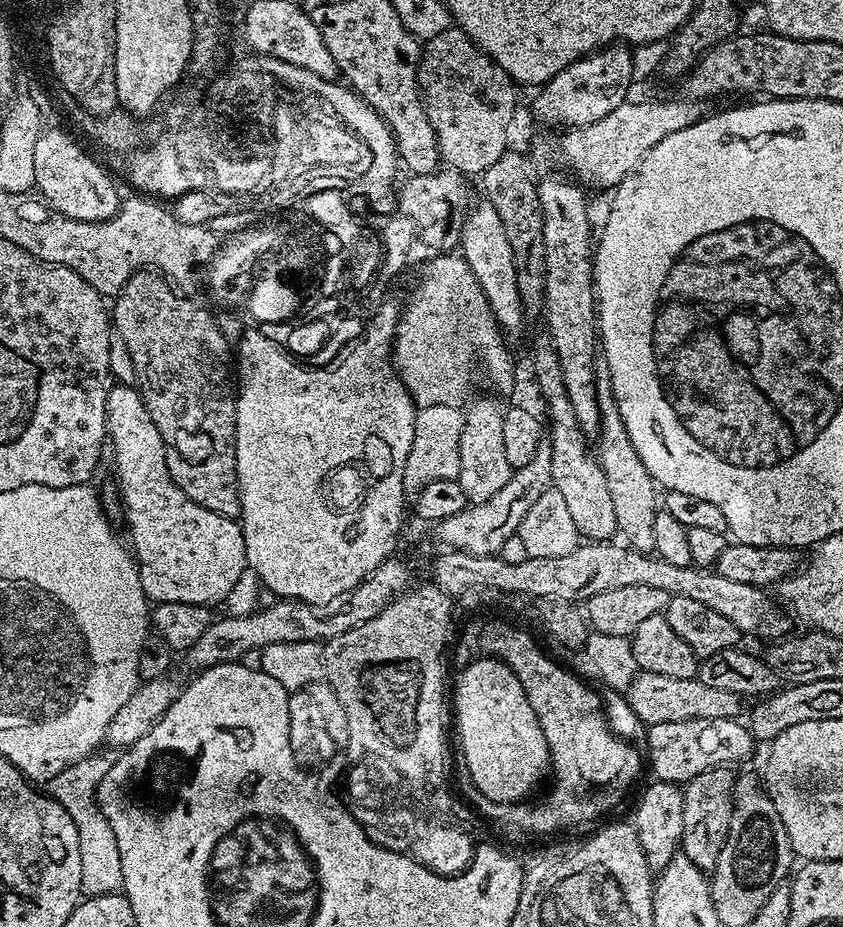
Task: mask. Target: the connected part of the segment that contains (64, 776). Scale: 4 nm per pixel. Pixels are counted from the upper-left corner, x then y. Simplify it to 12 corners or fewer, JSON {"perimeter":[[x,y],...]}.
{"perimeter":[[115,751],[46,784],[78,830],[85,897],[124,886],[118,838],[96,802]]}

